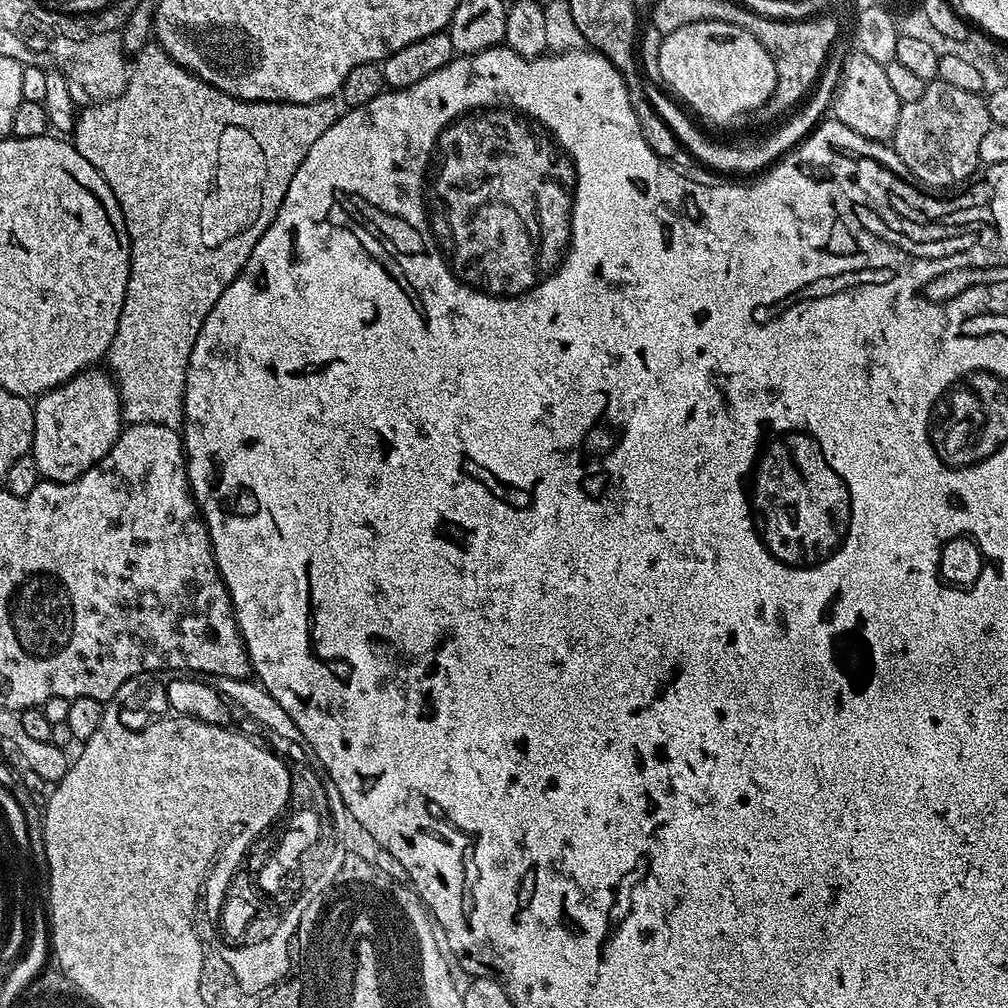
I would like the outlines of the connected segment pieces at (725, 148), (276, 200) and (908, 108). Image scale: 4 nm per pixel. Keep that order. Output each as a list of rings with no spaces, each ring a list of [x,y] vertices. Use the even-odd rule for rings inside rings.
[[[836,58],[829,59],[824,65],[823,72],[816,82],[816,87],[812,89],[810,95],[783,121],[784,124],[777,132],[769,134],[765,140],[760,140],[757,144],[715,144],[712,140],[707,140],[690,121],[684,117],[685,109],[671,95],[666,94],[663,87],[647,89],[646,95],[652,104],[652,108],[660,117],[667,122],[672,133],[689,153],[692,152],[704,164],[709,164],[712,168],[717,168],[720,172],[756,172],[767,169],[776,163],[785,152],[792,151],[829,111],[832,97],[836,95],[837,87],[840,83],[841,61]],[[824,112],[824,113],[823,113]],[[692,151],[692,152],[691,152]],[[760,168],[760,169],[759,169]]]
[[[149,42],[134,56],[134,67],[130,72],[128,85],[122,94],[118,94],[118,98],[85,107],[77,115],[74,143],[78,154],[82,154],[82,158],[86,158],[86,162],[90,162],[90,166],[94,166],[98,174],[102,174],[110,190],[114,190],[114,198],[118,198],[118,206],[126,222],[126,234],[130,238],[130,278],[126,286],[126,298],[122,314],[118,318],[114,342],[108,347],[106,357],[110,375],[120,391],[120,414],[128,424],[157,424],[175,429],[183,425],[186,370],[206,314],[210,314],[214,302],[222,298],[226,286],[230,286],[230,282],[234,282],[236,275],[246,266],[258,238],[262,238],[262,234],[274,222],[286,198],[286,190],[298,166],[302,166],[302,158],[310,154],[310,146],[314,146],[314,142],[318,142],[318,138],[322,138],[322,134],[326,134],[326,130],[330,130],[330,126],[334,126],[334,122],[341,115],[342,104],[336,98],[315,100],[309,104],[287,104],[277,100],[239,100],[214,86],[204,84],[194,73],[174,63],[155,42]]]
[[[937,78],[925,83],[922,98],[901,104],[898,126],[894,130],[890,144],[895,148],[898,158],[906,162],[906,166],[916,179],[921,180],[929,188],[948,190],[953,186],[963,185],[968,177],[981,167],[978,145],[982,143],[986,130],[990,130],[992,124],[990,110],[986,110],[986,99],[981,93],[950,86],[950,82],[942,82]]]

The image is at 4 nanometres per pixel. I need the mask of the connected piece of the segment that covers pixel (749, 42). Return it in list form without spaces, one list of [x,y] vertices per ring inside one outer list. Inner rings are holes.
[[[717,20],[690,22],[690,26],[669,32],[661,40],[664,41],[656,56],[656,68],[667,91],[712,124],[728,124],[755,108],[763,109],[770,94],[774,94],[774,58],[754,34],[739,24]]]

